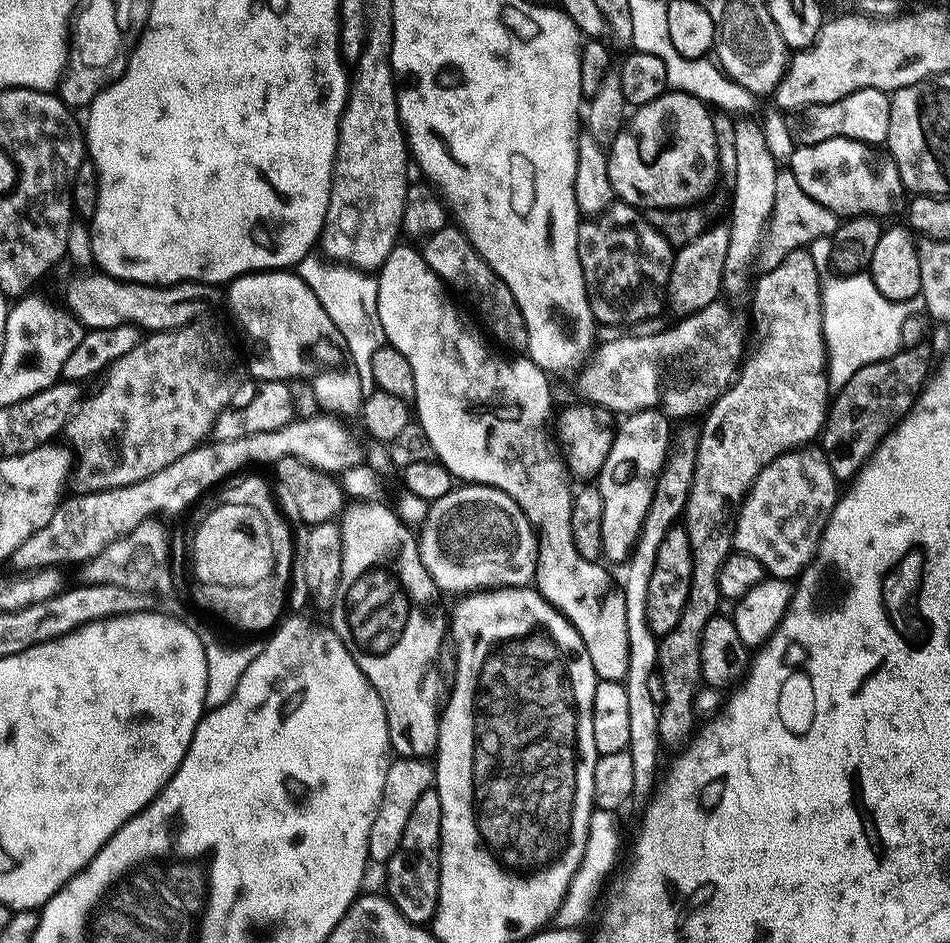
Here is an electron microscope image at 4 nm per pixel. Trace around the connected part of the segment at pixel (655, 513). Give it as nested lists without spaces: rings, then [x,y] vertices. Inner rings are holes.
[[[650,504],[650,510],[643,520],[639,537],[626,561],[624,584],[622,580],[625,643],[628,646],[628,660],[624,675],[627,702],[629,703],[630,727],[630,742],[628,743],[627,751],[631,754],[631,761],[634,767],[633,799],[635,801],[640,800],[639,802],[647,801],[655,789],[658,750],[662,746],[659,737],[659,705],[656,692],[654,698],[652,690],[652,682],[654,686],[654,677],[657,671],[659,641],[646,622],[646,595],[650,586],[650,577],[654,572],[658,546],[662,544],[662,538],[675,525],[681,514],[682,511],[678,508],[666,508],[664,504]]]

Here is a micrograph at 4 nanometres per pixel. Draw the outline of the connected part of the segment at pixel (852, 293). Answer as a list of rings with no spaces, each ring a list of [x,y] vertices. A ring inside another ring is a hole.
[[[842,276],[825,283],[820,298],[820,313],[824,323],[826,373],[829,389],[846,386],[862,366],[885,360],[900,351],[902,322],[910,315],[907,303],[897,302],[878,294],[872,277]]]

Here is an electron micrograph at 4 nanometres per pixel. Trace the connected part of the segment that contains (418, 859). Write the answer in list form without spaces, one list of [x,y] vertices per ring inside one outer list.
[[[435,787],[428,788],[406,822],[402,842],[388,859],[386,895],[411,924],[427,925],[436,914],[440,897],[440,835],[442,834],[442,802]]]

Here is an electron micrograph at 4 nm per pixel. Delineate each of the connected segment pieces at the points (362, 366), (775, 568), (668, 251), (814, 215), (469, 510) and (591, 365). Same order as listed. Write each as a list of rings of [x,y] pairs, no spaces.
[[[312,254],[306,258],[308,264],[302,260],[298,265],[298,274],[314,290],[318,302],[330,314],[334,326],[344,335],[344,347],[352,364],[360,375],[360,384],[368,390],[373,387],[370,374],[370,361],[374,358],[374,350],[378,350],[384,343],[382,322],[378,318],[378,282],[376,276],[361,272],[359,276],[352,276],[352,268],[348,272],[340,272],[343,264],[327,262],[322,268],[312,264]]]
[[[801,446],[776,456],[761,469],[751,488],[738,504],[740,513],[735,513],[734,523],[730,528],[731,547],[742,554],[750,554],[750,558],[758,558],[769,577],[795,581],[820,547],[820,536],[828,525],[828,515],[838,499],[836,487],[838,481],[830,470],[830,462],[826,462],[823,447]]]
[[[613,202],[613,204],[600,213],[595,218],[588,218],[581,223],[578,230],[578,262],[582,266],[582,278],[586,286],[586,294],[590,302],[590,310],[592,311],[592,319],[597,325],[600,324],[628,324],[628,326],[635,326],[640,320],[655,320],[663,313],[666,308],[666,289],[668,286],[668,278],[670,270],[672,269],[672,258],[674,255],[673,245],[668,243],[667,238],[661,235],[659,231],[652,224],[648,223],[647,219],[642,218],[642,212],[639,208],[634,208],[630,204],[623,202]]]
[[[780,170],[775,183],[773,210],[768,216],[766,231],[763,233],[762,247],[758,252],[758,266],[760,272],[769,272],[788,252],[795,248],[808,248],[815,240],[827,241],[836,232],[838,217],[826,206],[814,202],[798,186],[798,178],[794,178],[791,170]]]
[[[491,484],[461,485],[431,501],[424,519],[428,528],[418,528],[422,566],[426,566],[437,589],[467,594],[472,591],[468,584],[477,584],[480,590],[527,585],[536,574],[537,529],[510,494]]]
[[[714,303],[692,316],[677,319],[674,322],[676,324],[670,328],[663,327],[654,335],[629,334],[612,338],[600,346],[598,344],[576,380],[576,388],[581,395],[579,397],[598,408],[623,415],[658,405],[662,412],[672,418],[692,416],[695,412],[703,413],[727,391],[746,352],[746,316],[740,309],[730,306],[723,308],[722,304]]]

